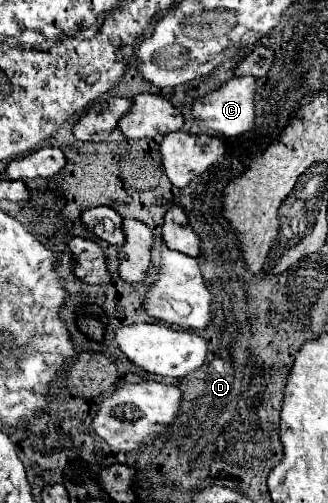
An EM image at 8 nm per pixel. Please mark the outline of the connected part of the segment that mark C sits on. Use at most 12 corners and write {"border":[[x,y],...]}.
{"border":[[231,78],[193,102],[201,130],[245,134],[257,78]]}

